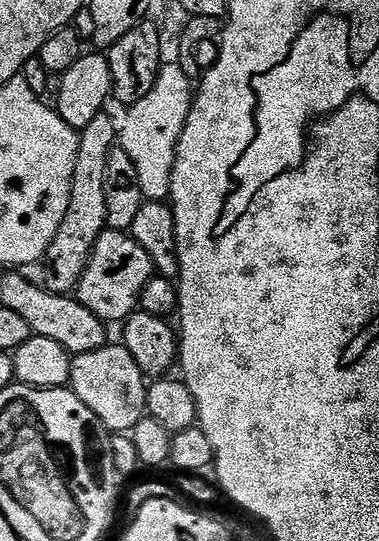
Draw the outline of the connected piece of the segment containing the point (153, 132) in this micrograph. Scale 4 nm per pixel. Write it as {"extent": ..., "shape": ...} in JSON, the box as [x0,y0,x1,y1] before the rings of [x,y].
{"extent":[139,64,195,201],"shape":[[[162,64],[157,76],[157,87],[152,97],[144,97],[139,102],[141,109],[141,157],[139,153],[139,168],[141,179],[147,186],[147,197],[151,201],[165,201],[171,191],[171,175],[175,167],[175,155],[177,154],[177,144],[179,135],[183,135],[183,127],[187,123],[187,115],[193,106],[195,96],[194,82],[181,70],[180,64]]]}

